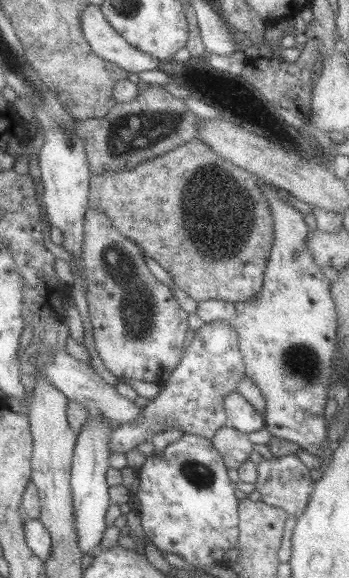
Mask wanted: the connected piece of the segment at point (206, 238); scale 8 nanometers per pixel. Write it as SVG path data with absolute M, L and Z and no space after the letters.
M193 138L131 169L93 173L89 178L88 208L103 210L114 229L132 239L143 255L154 259L191 299L249 302L261 289L274 240L272 211L257 183L256 175L219 158L208 145Z

